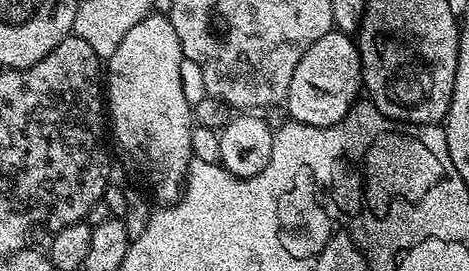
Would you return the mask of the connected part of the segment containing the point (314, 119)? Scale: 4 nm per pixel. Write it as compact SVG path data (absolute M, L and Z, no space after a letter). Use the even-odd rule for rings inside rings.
M331 30L306 53L302 53L302 61L298 61L298 69L294 69L294 77L290 77L290 89L286 100L286 108L290 114L291 122L302 125L314 125L315 127L329 127L338 125L348 114L350 109L356 106L362 95L362 76L360 73L360 49L357 40L350 35L343 35L341 31Z

